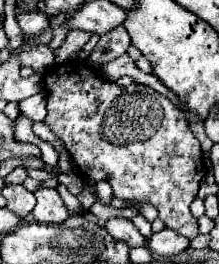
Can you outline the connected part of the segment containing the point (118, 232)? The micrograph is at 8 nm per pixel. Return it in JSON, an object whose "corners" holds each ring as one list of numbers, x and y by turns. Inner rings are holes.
{"corners":[[112,218,104,224,106,232,114,238,114,240,120,240,120,242,126,242,130,248,136,248,136,246,144,246,146,244,146,238,138,232,138,228,126,220,126,218]]}

